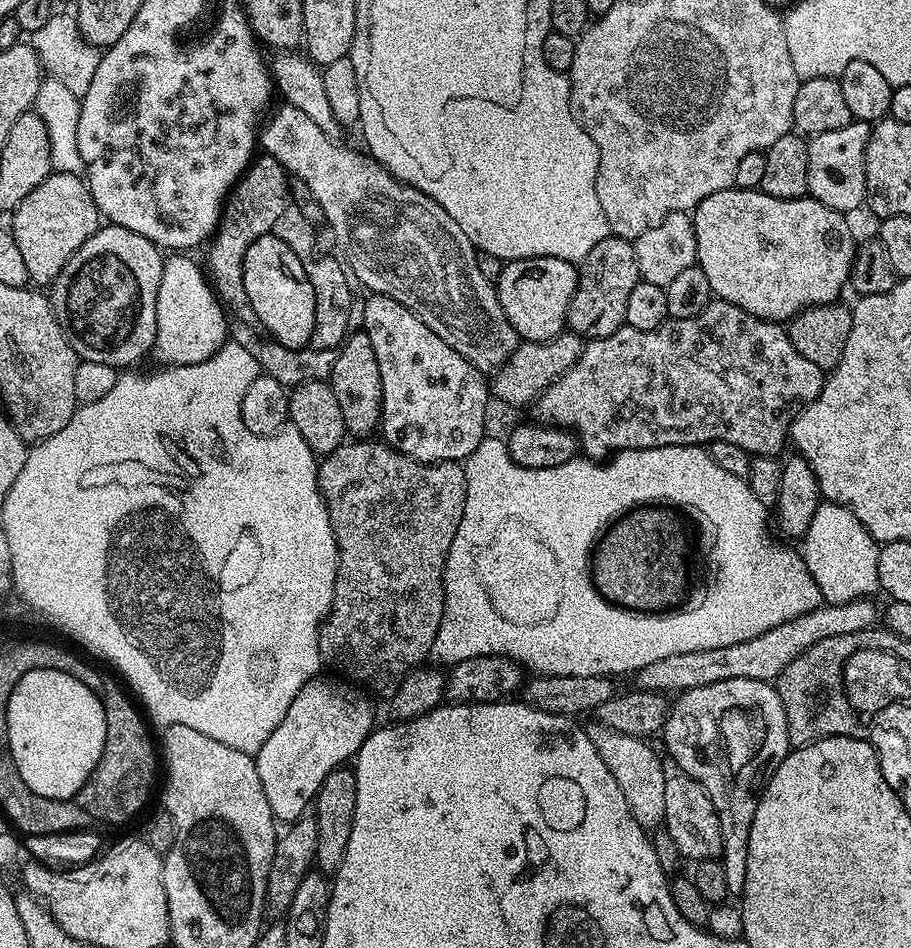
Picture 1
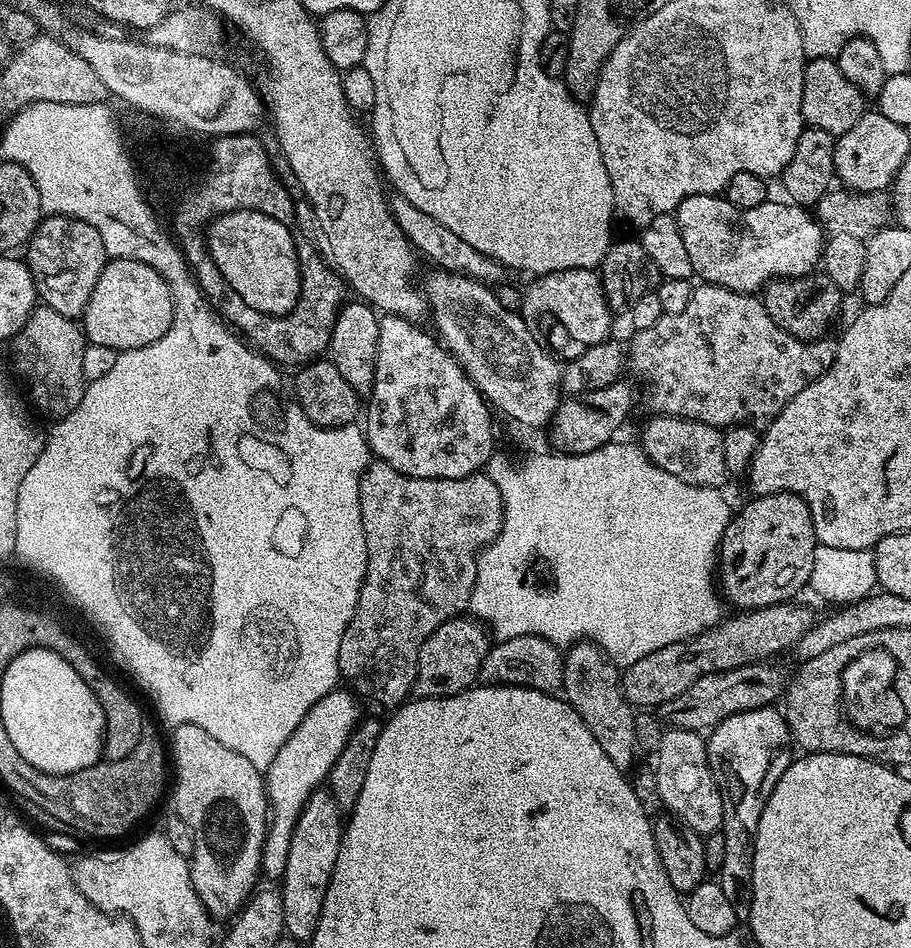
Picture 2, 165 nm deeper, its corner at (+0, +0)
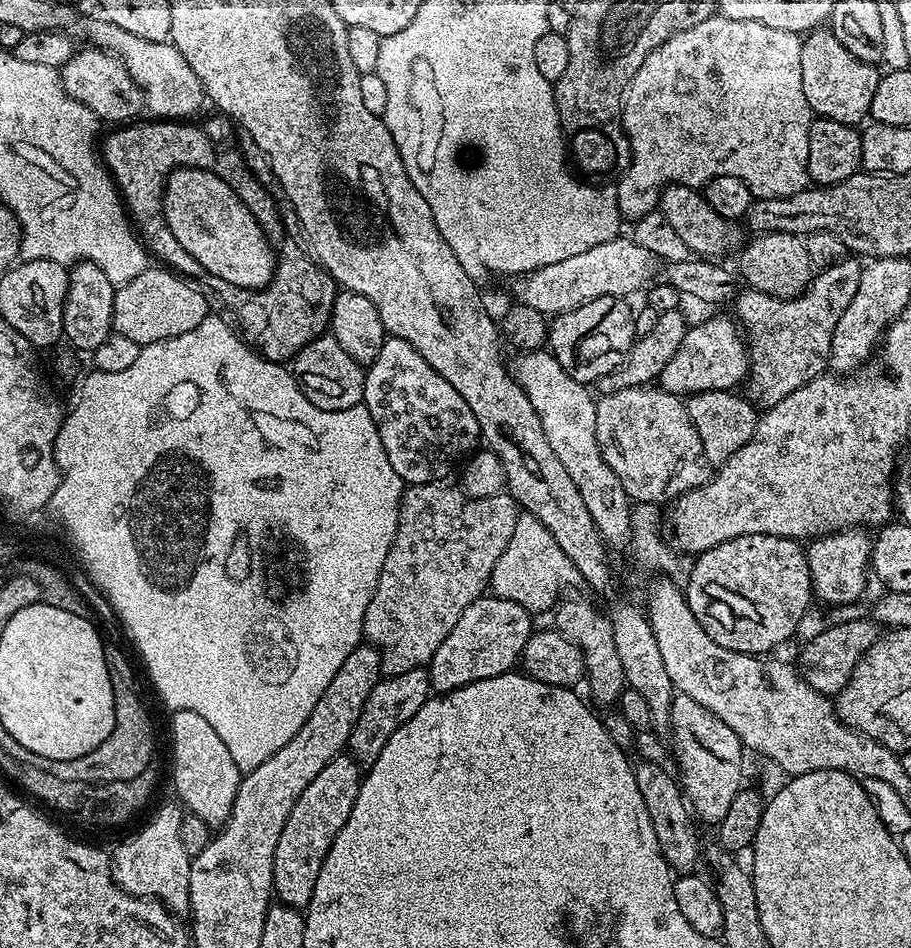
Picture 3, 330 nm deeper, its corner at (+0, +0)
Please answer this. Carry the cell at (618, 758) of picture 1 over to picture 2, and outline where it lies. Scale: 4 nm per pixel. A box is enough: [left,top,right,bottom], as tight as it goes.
[563,640,637,770]

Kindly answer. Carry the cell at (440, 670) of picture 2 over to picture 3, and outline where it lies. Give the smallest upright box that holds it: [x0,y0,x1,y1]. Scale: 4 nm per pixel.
[427,594,534,693]

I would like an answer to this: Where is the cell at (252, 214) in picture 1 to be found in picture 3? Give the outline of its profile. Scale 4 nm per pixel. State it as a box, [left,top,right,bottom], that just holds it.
[102,119,338,363]

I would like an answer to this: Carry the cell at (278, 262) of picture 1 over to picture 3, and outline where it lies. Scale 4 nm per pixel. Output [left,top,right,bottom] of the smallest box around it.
[163,168,277,290]

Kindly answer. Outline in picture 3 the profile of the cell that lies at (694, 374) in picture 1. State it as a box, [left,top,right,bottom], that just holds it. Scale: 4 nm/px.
[734,258,862,409]

